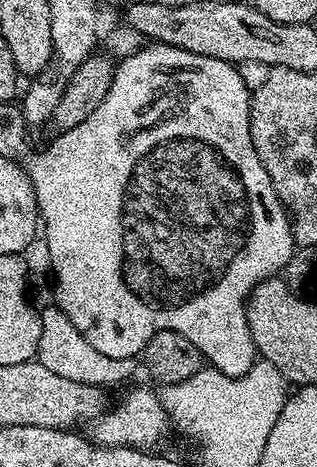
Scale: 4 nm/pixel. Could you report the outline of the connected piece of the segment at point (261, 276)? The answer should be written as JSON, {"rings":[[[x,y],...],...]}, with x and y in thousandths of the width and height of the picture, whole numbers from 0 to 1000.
{"rings":[[[470,92],[442,109],[382,126],[363,139],[356,173],[319,223],[265,261],[208,278],[183,293],[189,306],[189,411],[164,375],[177,355],[139,334],[114,334],[82,366],[114,418],[123,469],[132,473],[132,514],[151,520],[151,557],[177,589],[170,651],[243,700],[256,722],[319,758],[350,767],[438,764],[473,724],[502,709],[543,707],[593,724],[634,754],[640,769],[700,801],[741,814],[779,805],[814,769],[789,698],[776,692],[776,645],[798,621],[852,591],[893,585],[902,561],[937,529],[921,507],[912,456],[852,390],[852,373],[801,321],[789,296],[789,227],[795,208],[770,182],[748,139],[688,124],[599,113],[562,99]]]}

